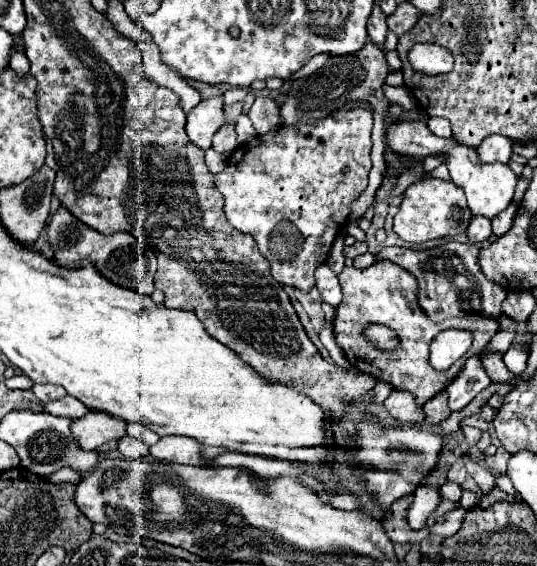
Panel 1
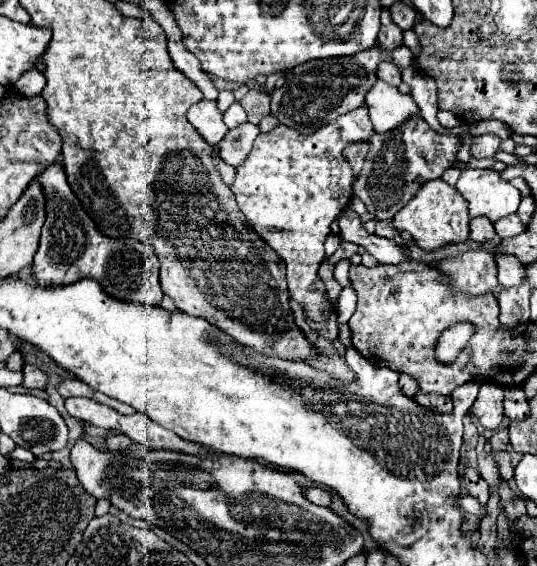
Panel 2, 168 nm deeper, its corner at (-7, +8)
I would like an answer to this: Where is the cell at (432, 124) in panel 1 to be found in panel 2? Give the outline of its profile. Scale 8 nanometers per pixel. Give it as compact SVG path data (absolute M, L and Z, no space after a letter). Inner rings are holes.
M439 110L439 112L437 112L437 120L439 120L439 124L441 124L443 128L447 128L447 130L461 124L459 116L455 116L453 112L445 112L445 110Z

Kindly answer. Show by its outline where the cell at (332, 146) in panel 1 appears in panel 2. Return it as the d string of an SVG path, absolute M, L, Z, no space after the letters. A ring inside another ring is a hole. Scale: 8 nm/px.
M359 106L353 112L347 112L327 126L319 128L313 134L299 134L297 130L291 130L283 124L279 124L271 132L261 132L255 140L255 146L247 160L237 168L235 182L231 186L233 194L237 196L237 204L241 212L245 214L249 226L279 254L279 258L287 264L287 284L289 284L289 298L295 300L301 308L307 320L325 324L329 314L333 312L333 304L327 296L325 284L319 280L317 270L325 258L323 242L331 234L329 224L345 210L345 206L351 202L351 184L353 184L353 172L347 160L343 158L343 148L355 142L365 142L375 134L369 114L365 106Z

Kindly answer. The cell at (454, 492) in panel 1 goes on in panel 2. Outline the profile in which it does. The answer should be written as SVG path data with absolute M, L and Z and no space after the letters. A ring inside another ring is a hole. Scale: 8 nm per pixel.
M467 468L467 470L465 470L463 486L469 490L469 494L471 494L473 498L477 498L483 506L487 506L489 486L487 486L487 482L483 480L483 476L481 476L477 470L473 470L473 468Z

